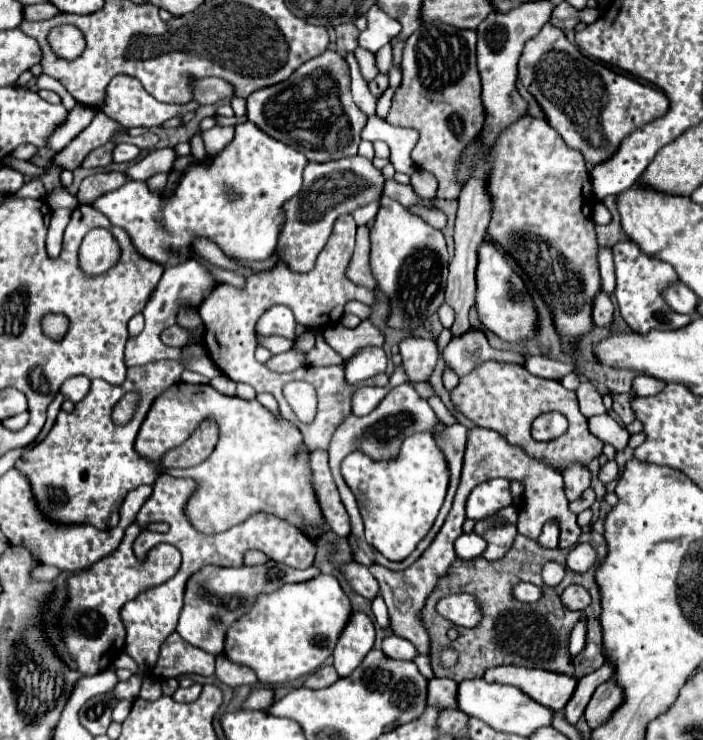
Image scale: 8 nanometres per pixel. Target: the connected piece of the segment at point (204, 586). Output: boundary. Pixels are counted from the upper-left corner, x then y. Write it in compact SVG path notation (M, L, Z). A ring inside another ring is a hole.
M264 563L258 567L240 567L240 569L226 569L226 567L202 567L194 573L186 585L184 595L184 609L180 613L180 621L176 633L188 641L190 645L208 651L220 653L224 647L226 629L246 611L250 611L258 593L272 593L286 583L302 583L314 579L318 575L316 567L308 569L292 569L284 563Z

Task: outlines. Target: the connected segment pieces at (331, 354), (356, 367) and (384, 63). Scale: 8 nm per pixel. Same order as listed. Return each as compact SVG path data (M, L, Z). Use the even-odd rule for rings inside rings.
M318 333L316 335L316 345L312 347L312 351L308 351L306 355L306 363L308 365L316 365L316 367L328 367L328 365L342 365L344 359L324 341L324 337Z
M364 347L356 351L352 359L346 361L346 381L350 385L356 385L358 381L366 381L370 377L376 377L384 373L386 369L386 355L380 347Z
M384 45L380 51L376 51L376 67L380 73L386 73L392 65L392 47L390 45Z

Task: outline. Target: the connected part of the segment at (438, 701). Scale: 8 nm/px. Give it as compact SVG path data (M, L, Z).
M428 679L428 703L436 707L456 709L456 681L452 679Z

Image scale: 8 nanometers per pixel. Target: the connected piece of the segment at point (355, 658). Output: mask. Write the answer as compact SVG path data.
M354 611L348 625L342 629L340 641L332 653L340 677L350 675L362 663L374 645L374 635L372 619L362 611Z

